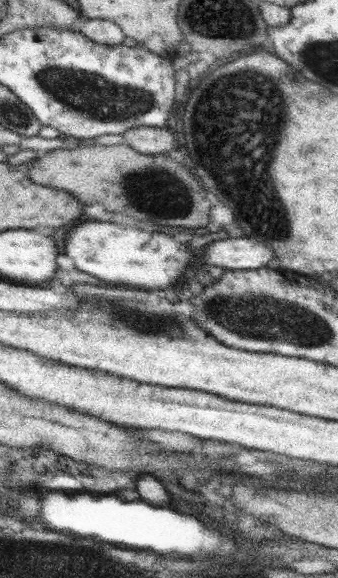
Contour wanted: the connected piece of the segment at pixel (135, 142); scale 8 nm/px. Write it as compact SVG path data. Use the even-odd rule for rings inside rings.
M137 126L121 135L127 146L141 154L163 154L171 150L171 132L163 128Z

